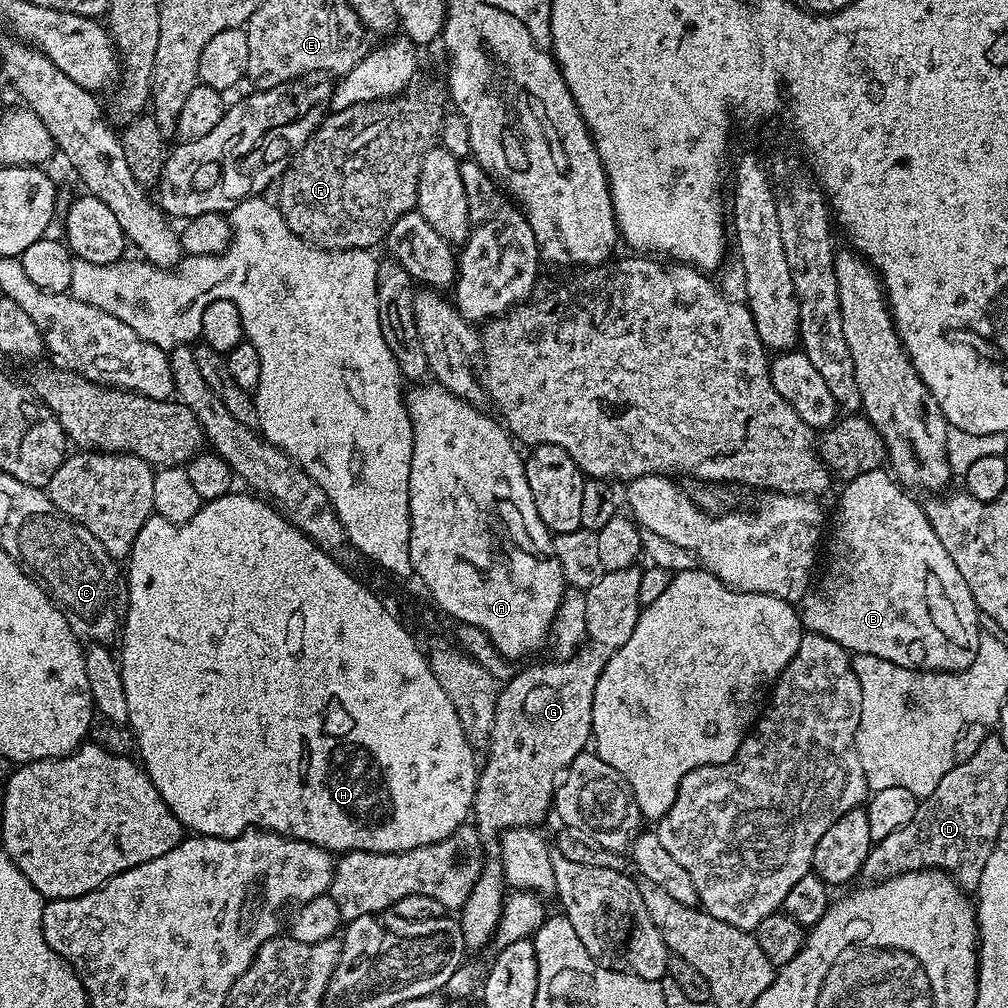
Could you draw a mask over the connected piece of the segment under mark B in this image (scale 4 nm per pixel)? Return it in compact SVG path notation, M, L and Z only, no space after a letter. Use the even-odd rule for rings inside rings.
M878 468L866 474L858 474L858 478L847 481L843 488L840 505L836 508L837 514L840 515L840 525L837 526L836 533L832 536L832 545L828 548L828 565L824 568L824 577L815 581L814 587L802 601L802 607L799 609L801 625L809 633L830 638L830 642L838 642L838 646L842 646L850 654L882 658L886 662L894 662L894 666L919 668L925 672L961 672L969 668L978 654L982 616L970 594L970 586L966 586L966 578L958 574L958 566L954 566L950 554L946 554L942 542L938 542L938 536L934 534L923 509L918 504L916 506L908 497L911 495L887 471Z

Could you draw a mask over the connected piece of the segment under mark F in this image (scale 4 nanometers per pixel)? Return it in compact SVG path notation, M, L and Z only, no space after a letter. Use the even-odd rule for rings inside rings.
M428 84L425 88L413 87L411 90L405 91L403 95L397 95L391 99L368 101L365 104L356 104L344 109L341 112L332 112L317 127L316 131L292 158L284 175L278 182L278 198L276 197L276 205L280 213L286 218L286 224L290 226L290 230L296 236L301 237L308 244L316 248L326 249L328 251L344 251L346 249L373 249L374 245L383 243L386 236L394 226L394 222L400 216L413 211L417 202L417 186L420 181L420 171L422 170L422 162L424 155L431 148L437 147L438 141L441 139L443 130L444 117L446 115L446 92L443 87L440 88L436 84Z

